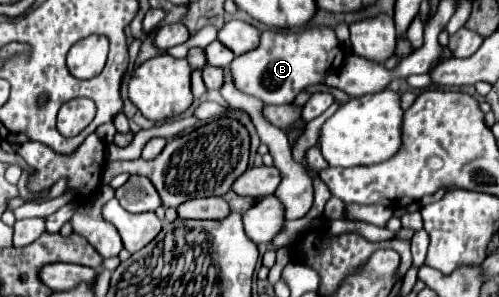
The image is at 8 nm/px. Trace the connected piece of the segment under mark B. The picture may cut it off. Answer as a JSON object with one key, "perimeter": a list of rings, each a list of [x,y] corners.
{"perimeter":[[[310,26],[297,32],[266,30],[260,36],[258,48],[232,60],[230,70],[238,90],[260,98],[264,104],[290,104],[300,90],[320,84],[326,72],[338,70],[344,64],[344,48],[328,26]]]}

